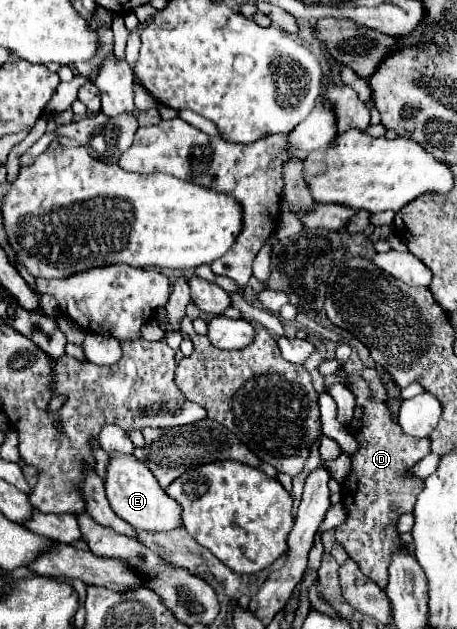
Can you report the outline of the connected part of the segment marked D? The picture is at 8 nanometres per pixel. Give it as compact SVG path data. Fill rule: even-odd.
M353 378L351 390L357 396L357 408L355 418L349 424L349 432L357 436L359 452L353 456L353 470L343 484L343 504L349 516L335 530L335 538L339 544L343 544L349 558L357 562L361 572L371 578L379 588L385 588L389 580L387 570L393 554L407 550L413 556L413 546L401 540L395 526L401 514L413 512L417 494L423 488L423 482L409 478L425 480L429 474L435 472L439 456L429 454L429 438L413 438L401 430L401 426L391 418L387 406L371 398L369 386L363 378ZM415 462L417 466L413 466ZM405 474L409 478L405 478Z

